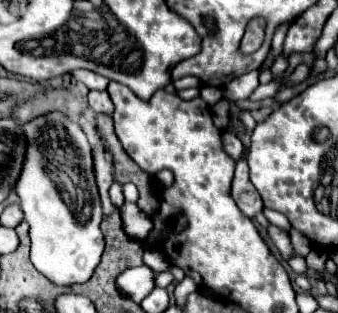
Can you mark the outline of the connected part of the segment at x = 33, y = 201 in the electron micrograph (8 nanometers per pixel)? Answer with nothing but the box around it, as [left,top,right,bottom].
[16,113,104,285]

